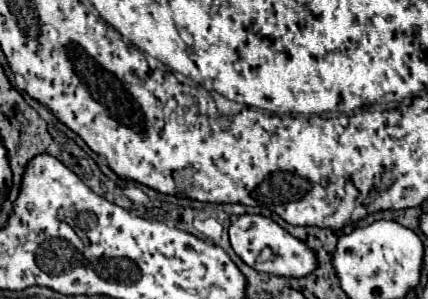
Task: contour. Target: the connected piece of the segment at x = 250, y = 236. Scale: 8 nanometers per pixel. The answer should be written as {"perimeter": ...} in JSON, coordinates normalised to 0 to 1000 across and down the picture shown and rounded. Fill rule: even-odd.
{"perimeter":[[[565,716],[537,749],[533,776],[537,776],[537,816],[547,843],[603,910],[668,923],[668,930],[710,930],[743,896],[738,843],[720,829],[706,803],[673,783],[659,756],[650,756],[631,729],[598,722],[598,716]]]}

